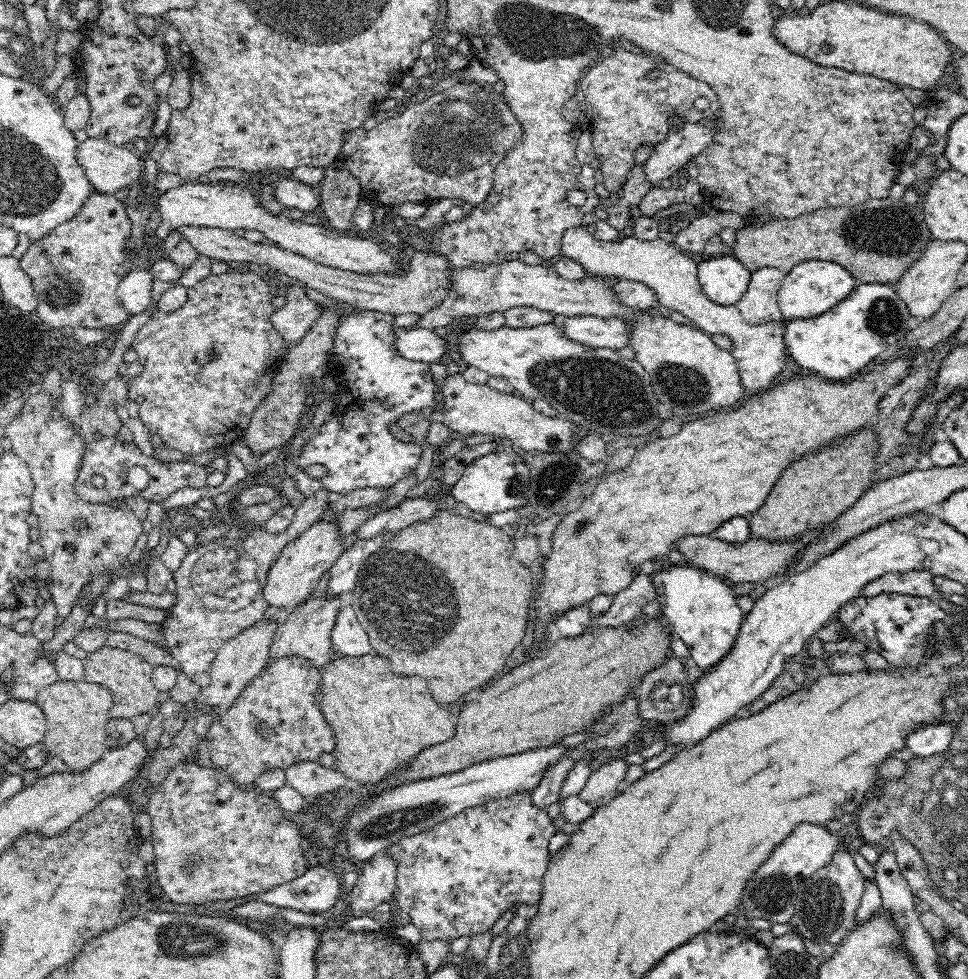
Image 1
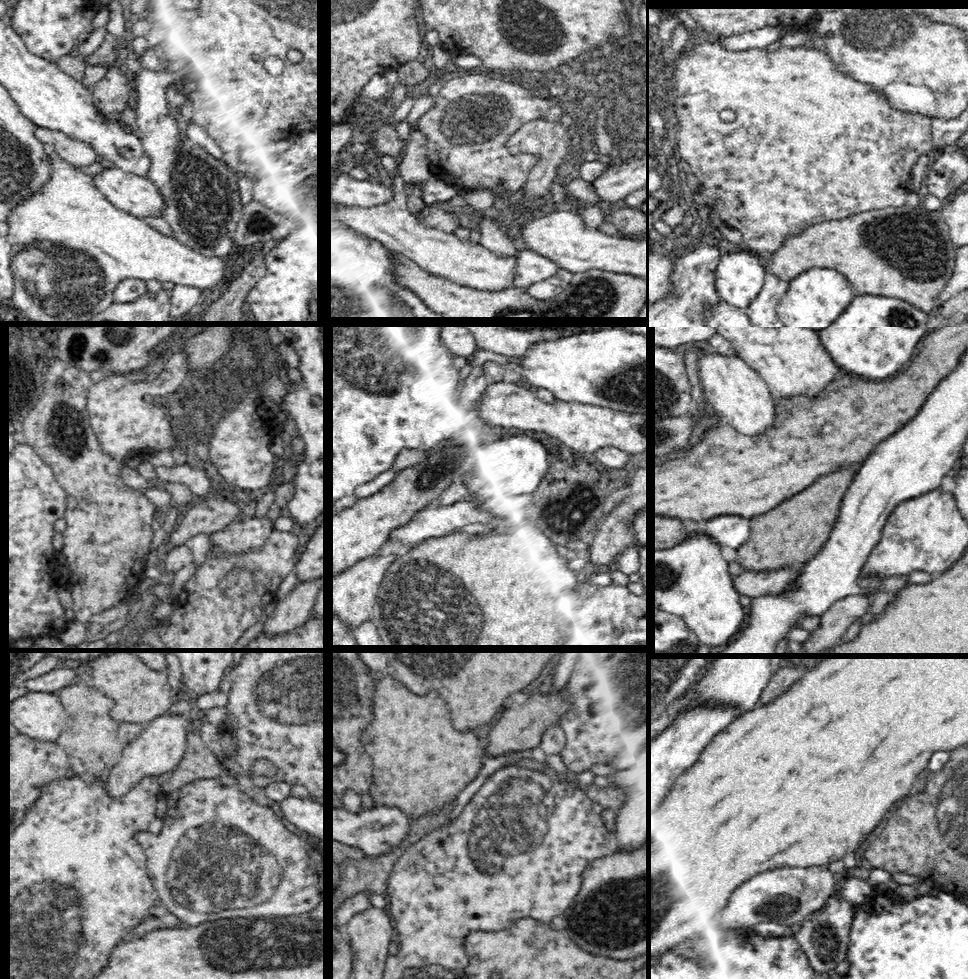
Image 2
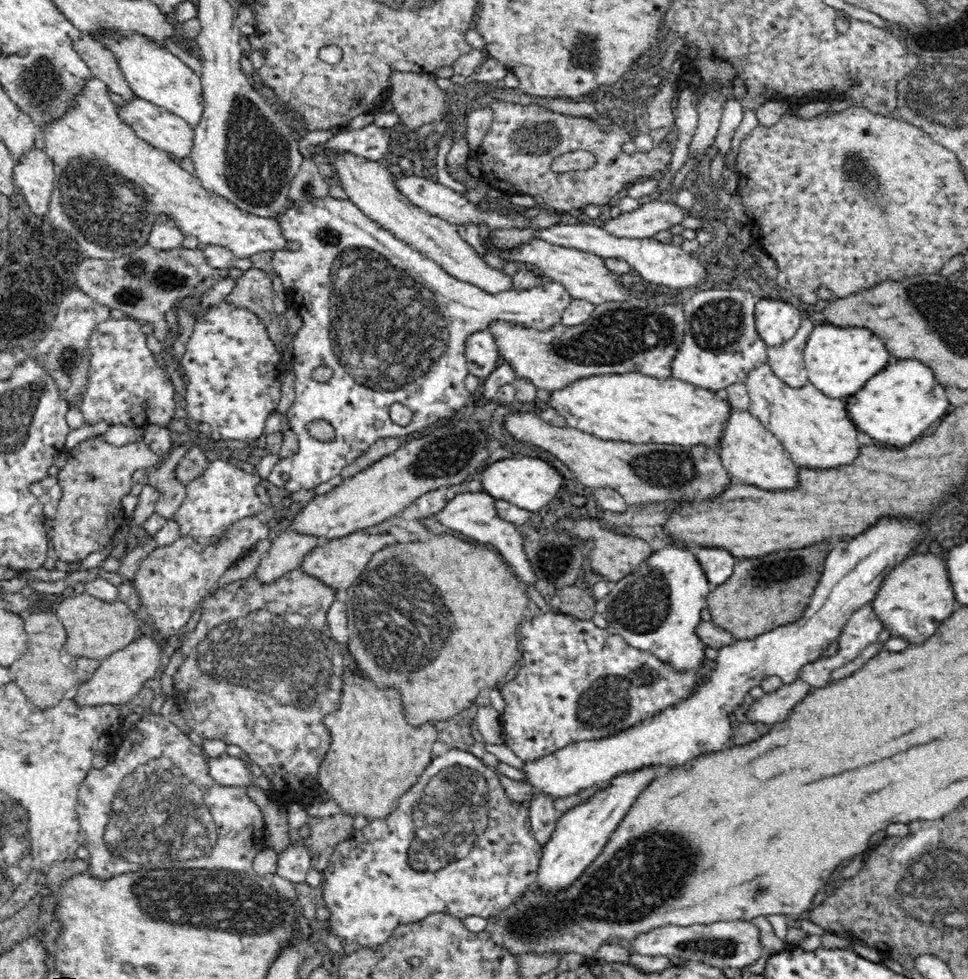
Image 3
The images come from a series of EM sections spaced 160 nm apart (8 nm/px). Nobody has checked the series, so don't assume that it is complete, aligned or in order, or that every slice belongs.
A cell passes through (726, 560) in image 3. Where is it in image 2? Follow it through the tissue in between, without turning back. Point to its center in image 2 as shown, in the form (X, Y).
(734, 532)

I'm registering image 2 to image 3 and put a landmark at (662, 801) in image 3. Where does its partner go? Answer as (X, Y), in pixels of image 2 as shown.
(710, 770)

